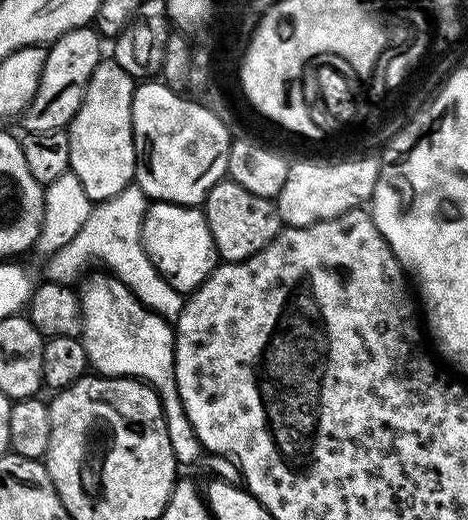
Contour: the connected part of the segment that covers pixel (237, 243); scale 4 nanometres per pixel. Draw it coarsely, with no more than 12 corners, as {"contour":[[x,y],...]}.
{"contour":[[224,178],[201,205],[223,262],[281,231],[275,200]]}

